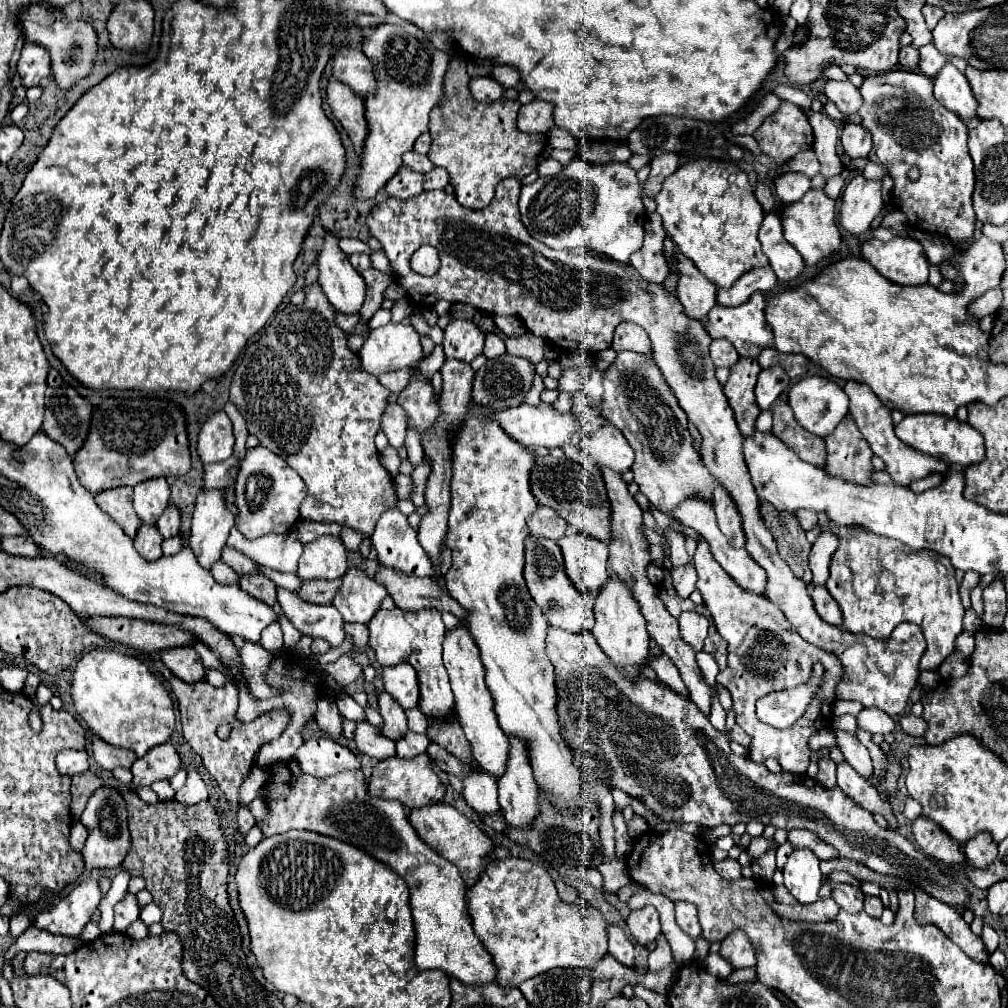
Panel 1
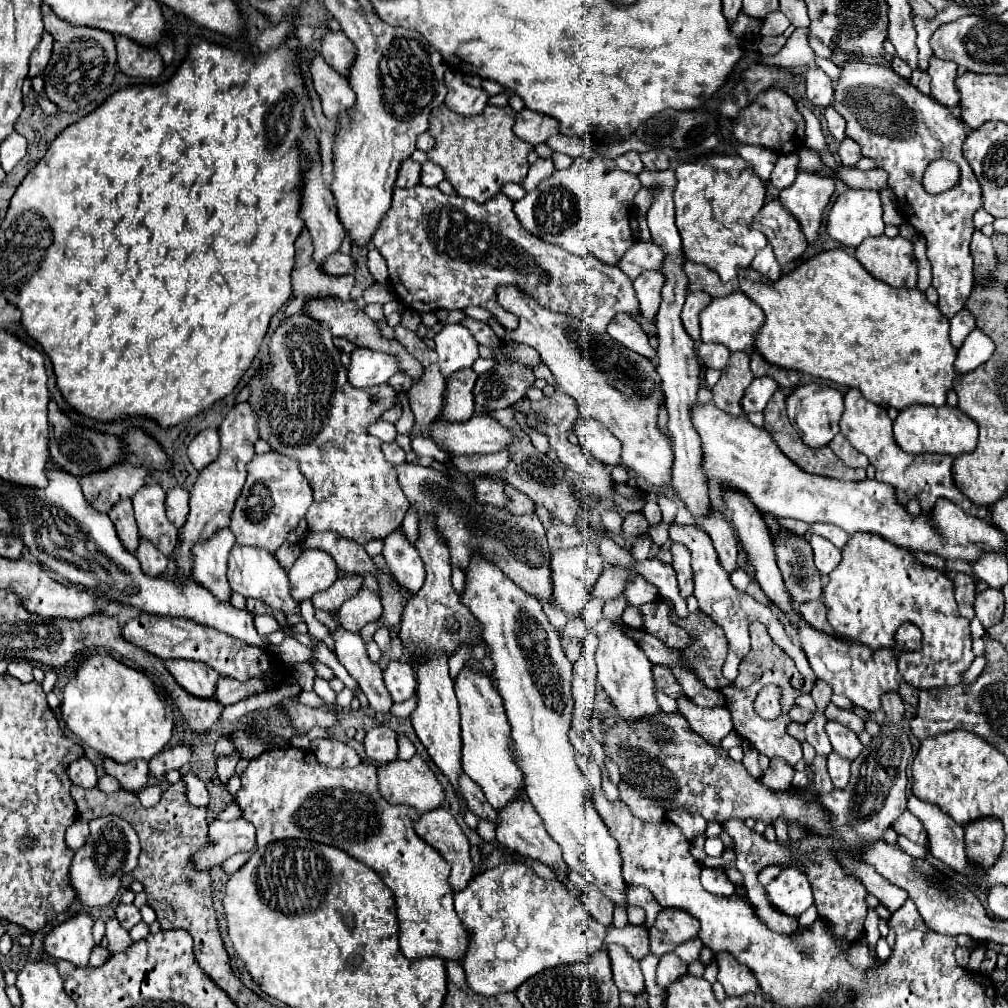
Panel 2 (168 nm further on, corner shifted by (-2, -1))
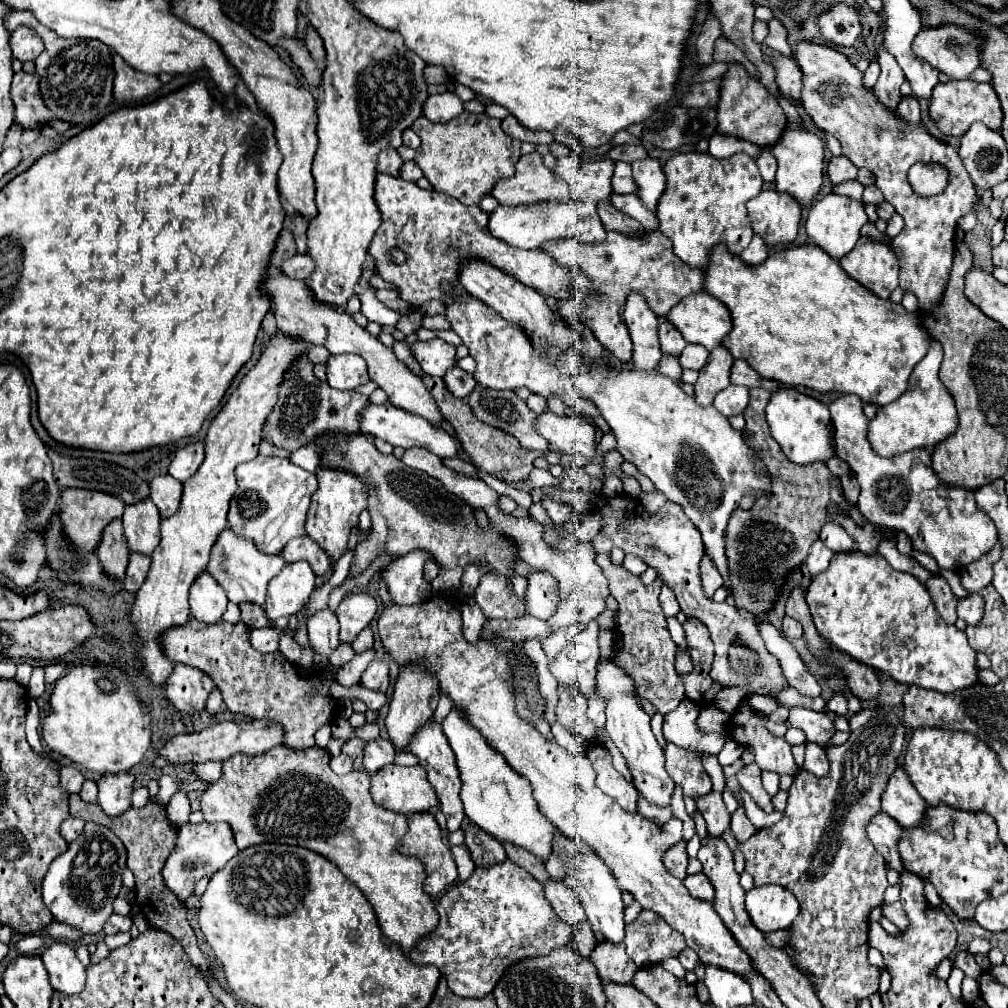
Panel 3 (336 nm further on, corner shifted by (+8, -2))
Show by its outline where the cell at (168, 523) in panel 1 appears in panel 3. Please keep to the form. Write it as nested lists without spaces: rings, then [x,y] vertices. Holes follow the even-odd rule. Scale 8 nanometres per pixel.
[[[159,475],[151,483],[151,501],[157,505],[161,517],[171,517],[181,503],[181,483],[171,475]]]

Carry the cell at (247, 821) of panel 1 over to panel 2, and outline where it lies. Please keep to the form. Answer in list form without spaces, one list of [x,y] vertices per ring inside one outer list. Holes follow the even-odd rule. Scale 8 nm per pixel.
[[[243,818],[233,822],[213,820],[209,824],[209,840],[211,844],[195,854],[195,864],[199,870],[213,868],[237,852],[251,850],[255,846],[255,830]]]

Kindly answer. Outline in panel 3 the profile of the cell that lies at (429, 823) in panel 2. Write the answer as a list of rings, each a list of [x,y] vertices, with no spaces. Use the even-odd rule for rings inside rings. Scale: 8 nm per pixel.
[[[415,813],[413,817],[409,817],[409,831],[405,833],[405,837],[399,843],[399,853],[417,857],[425,865],[427,879],[423,883],[423,889],[429,897],[443,893],[457,879],[457,865],[453,861],[451,849],[441,839],[441,829],[439,829],[439,823],[435,821],[433,813]]]

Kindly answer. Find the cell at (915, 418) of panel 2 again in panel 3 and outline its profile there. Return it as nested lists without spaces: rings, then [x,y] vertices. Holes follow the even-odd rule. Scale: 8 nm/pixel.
[[[931,341],[927,355],[915,365],[915,371],[911,373],[911,387],[907,387],[907,391],[899,399],[895,399],[895,403],[877,409],[877,415],[875,419],[869,421],[867,429],[867,439],[877,455],[893,457],[919,447],[931,449],[939,441],[955,433],[957,409],[953,397],[937,377],[941,361],[943,361],[943,349],[939,343]]]

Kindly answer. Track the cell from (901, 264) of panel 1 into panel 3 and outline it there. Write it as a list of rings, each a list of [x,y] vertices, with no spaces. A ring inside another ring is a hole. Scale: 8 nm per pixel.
[[[861,237],[851,253],[839,259],[841,269],[869,289],[873,295],[887,299],[899,285],[899,263],[889,245]]]

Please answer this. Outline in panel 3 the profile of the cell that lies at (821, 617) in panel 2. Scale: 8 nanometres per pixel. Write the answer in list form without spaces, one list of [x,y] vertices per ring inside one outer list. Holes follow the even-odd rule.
[[[785,617],[785,619],[783,619],[783,635],[789,637],[789,639],[793,639],[793,637],[801,637],[801,635],[803,635],[803,627],[801,627],[801,623],[795,621],[795,619],[791,619],[791,617]]]

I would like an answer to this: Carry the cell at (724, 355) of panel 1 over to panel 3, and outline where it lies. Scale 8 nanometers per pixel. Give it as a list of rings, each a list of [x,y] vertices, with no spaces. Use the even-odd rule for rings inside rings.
[[[687,345],[679,357],[679,363],[683,369],[695,369],[699,371],[709,359],[709,353],[705,347],[699,347],[699,345]]]

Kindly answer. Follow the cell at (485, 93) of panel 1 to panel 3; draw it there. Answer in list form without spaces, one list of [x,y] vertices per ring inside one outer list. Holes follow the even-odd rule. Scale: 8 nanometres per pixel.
[[[439,93],[429,95],[423,103],[423,117],[427,117],[433,123],[445,123],[455,119],[463,113],[463,101],[453,93]]]

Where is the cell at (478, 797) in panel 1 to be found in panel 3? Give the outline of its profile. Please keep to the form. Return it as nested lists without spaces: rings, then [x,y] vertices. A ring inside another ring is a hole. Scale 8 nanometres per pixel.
[[[465,845],[451,847],[451,851],[459,867],[459,881],[463,883],[451,887],[439,899],[435,907],[439,925],[427,937],[419,939],[407,957],[417,965],[435,965],[455,995],[485,997],[515,961],[549,955],[553,949],[567,945],[571,927],[555,917],[543,895],[543,885],[523,867],[507,859],[491,867],[475,869]]]

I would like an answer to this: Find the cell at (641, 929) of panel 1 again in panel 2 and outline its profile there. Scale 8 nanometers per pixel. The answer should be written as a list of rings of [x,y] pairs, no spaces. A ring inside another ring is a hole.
[[[627,924],[623,928],[609,928],[605,944],[611,944],[611,942],[623,944],[629,950],[629,954],[637,960],[649,954],[649,930],[645,926]]]

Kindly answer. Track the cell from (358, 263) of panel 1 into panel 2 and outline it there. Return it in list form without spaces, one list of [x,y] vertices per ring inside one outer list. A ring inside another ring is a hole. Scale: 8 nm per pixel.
[[[335,252],[333,256],[327,258],[325,262],[325,272],[331,276],[343,276],[343,274],[353,274],[357,268],[357,262],[341,252]]]

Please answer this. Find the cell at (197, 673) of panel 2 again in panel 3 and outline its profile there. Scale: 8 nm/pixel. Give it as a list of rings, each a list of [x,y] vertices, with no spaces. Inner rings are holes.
[[[183,663],[175,665],[167,679],[167,699],[177,707],[177,711],[189,715],[205,709],[205,701],[213,689],[215,683],[209,675]]]

